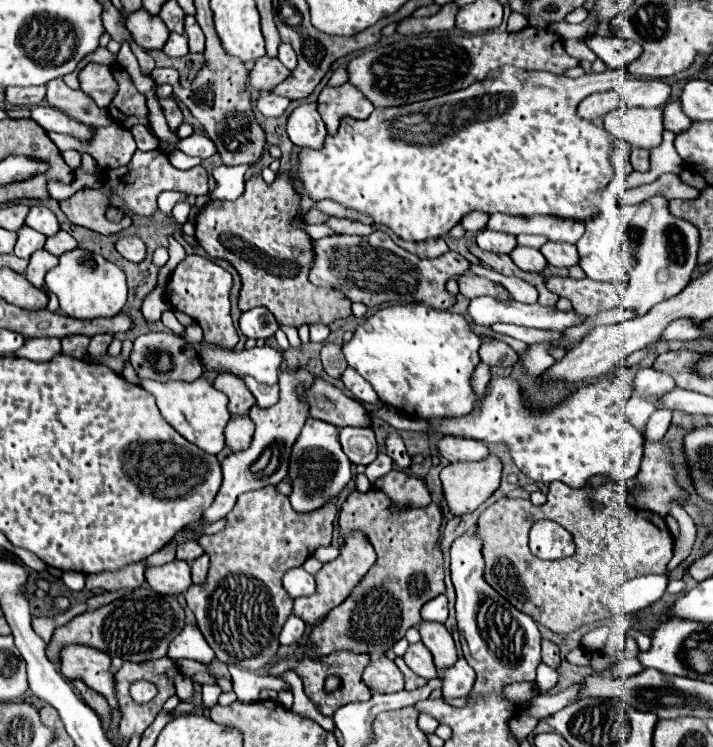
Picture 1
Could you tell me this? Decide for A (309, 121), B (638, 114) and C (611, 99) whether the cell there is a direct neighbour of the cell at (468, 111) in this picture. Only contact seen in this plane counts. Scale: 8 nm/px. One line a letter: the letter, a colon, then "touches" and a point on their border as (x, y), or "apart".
A: touches (315, 149)
B: touches (610, 133)
C: touches (580, 102)

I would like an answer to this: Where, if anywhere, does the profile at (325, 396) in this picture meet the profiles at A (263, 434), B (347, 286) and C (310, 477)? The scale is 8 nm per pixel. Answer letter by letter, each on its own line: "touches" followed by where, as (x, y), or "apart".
A: touches (305, 398)
B: apart
C: touches (325, 421)

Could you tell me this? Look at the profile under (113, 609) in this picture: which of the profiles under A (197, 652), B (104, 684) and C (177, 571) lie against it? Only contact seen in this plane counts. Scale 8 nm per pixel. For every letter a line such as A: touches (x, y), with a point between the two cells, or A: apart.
A: touches (173, 639)
B: touches (85, 644)
C: touches (160, 593)

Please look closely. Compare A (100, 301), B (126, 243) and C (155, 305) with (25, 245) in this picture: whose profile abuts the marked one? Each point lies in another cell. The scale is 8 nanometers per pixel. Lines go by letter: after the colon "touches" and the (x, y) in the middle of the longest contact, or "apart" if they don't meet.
A: apart
B: apart
C: apart

